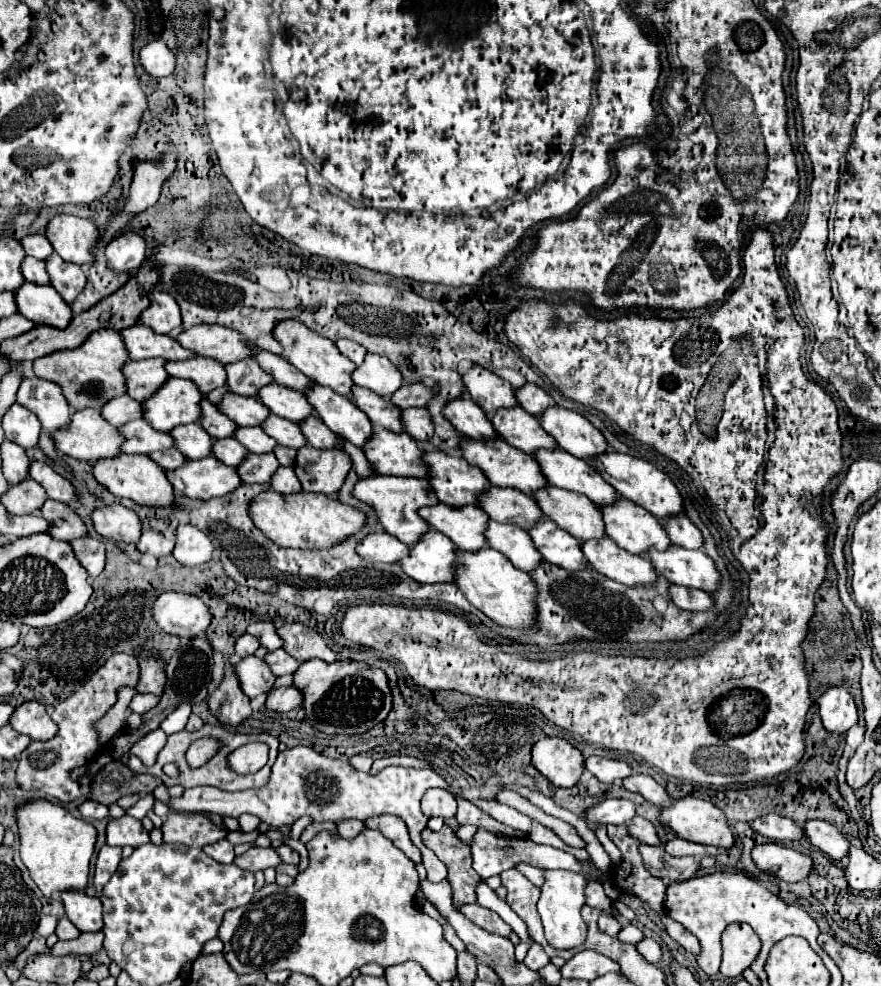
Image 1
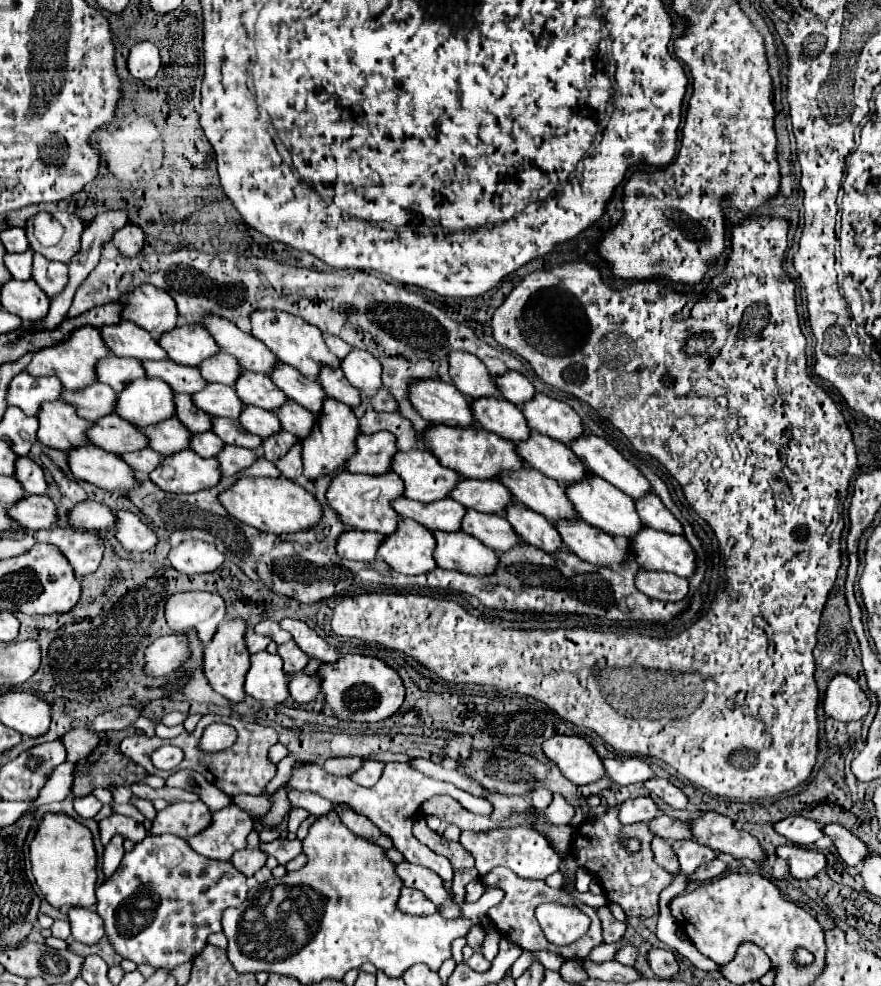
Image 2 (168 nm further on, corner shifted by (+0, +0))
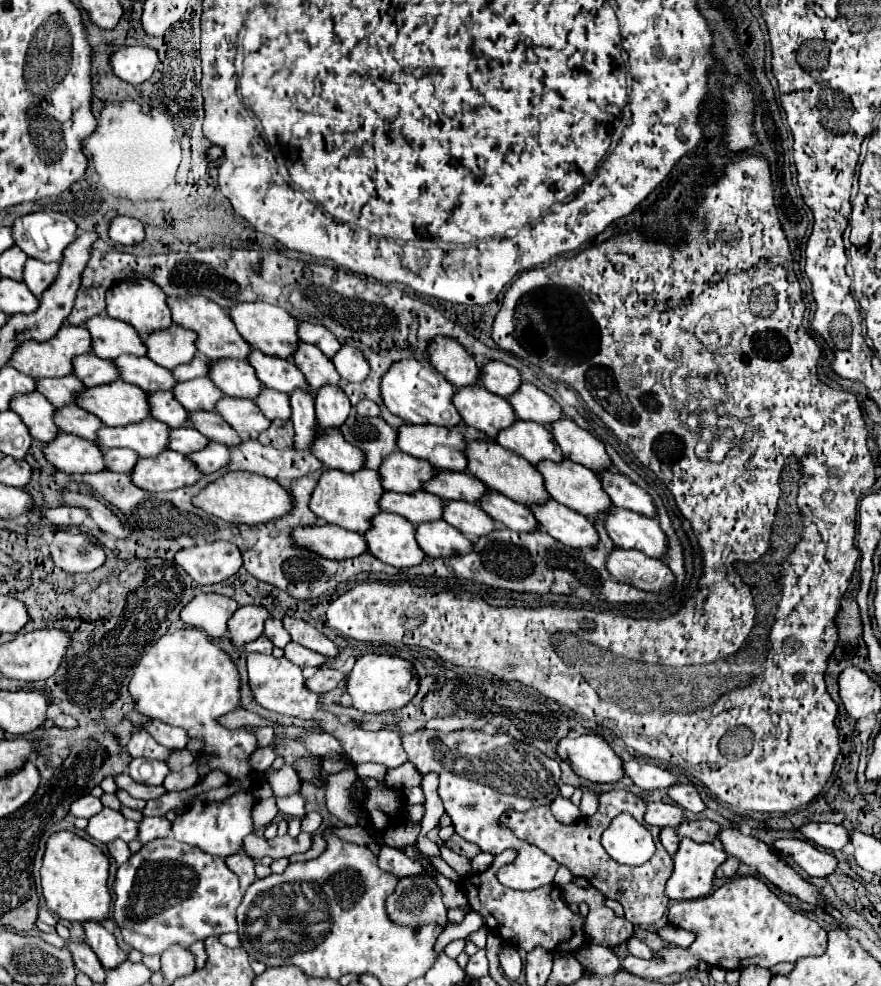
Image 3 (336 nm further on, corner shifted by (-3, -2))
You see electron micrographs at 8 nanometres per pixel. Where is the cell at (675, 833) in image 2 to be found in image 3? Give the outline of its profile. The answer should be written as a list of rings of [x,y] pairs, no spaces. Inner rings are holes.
[[[686,819],[676,827],[678,837],[690,837],[692,841],[706,841],[706,843],[714,841],[718,831],[720,831],[720,825],[708,819],[696,819],[696,821]]]

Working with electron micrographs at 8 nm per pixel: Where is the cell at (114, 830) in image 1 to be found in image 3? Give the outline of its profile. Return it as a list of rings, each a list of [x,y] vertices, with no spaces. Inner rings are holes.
[[[106,807],[96,817],[90,819],[86,831],[100,843],[110,843],[116,837],[120,837],[126,843],[138,839],[138,823],[126,819],[120,811]]]

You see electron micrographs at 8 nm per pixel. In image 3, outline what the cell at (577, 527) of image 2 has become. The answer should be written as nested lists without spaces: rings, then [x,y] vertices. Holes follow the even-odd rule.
[[[554,499],[544,505],[532,505],[530,509],[542,531],[552,535],[562,545],[572,549],[588,549],[598,545],[598,531],[594,529],[594,523]]]

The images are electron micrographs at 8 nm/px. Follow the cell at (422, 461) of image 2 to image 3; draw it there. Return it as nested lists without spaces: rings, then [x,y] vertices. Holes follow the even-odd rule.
[[[402,451],[392,453],[380,465],[382,485],[386,491],[394,493],[424,491],[424,481],[428,481],[432,475],[436,475],[436,471],[428,461],[416,459]]]

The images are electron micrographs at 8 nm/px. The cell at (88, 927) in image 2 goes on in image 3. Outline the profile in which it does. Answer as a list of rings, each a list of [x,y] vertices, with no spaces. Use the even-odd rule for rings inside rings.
[[[88,921],[88,923],[82,923],[82,927],[84,927],[84,933],[86,933],[86,943],[98,955],[104,969],[114,969],[116,965],[126,961],[128,955],[118,947],[114,935],[108,933],[102,923]]]

